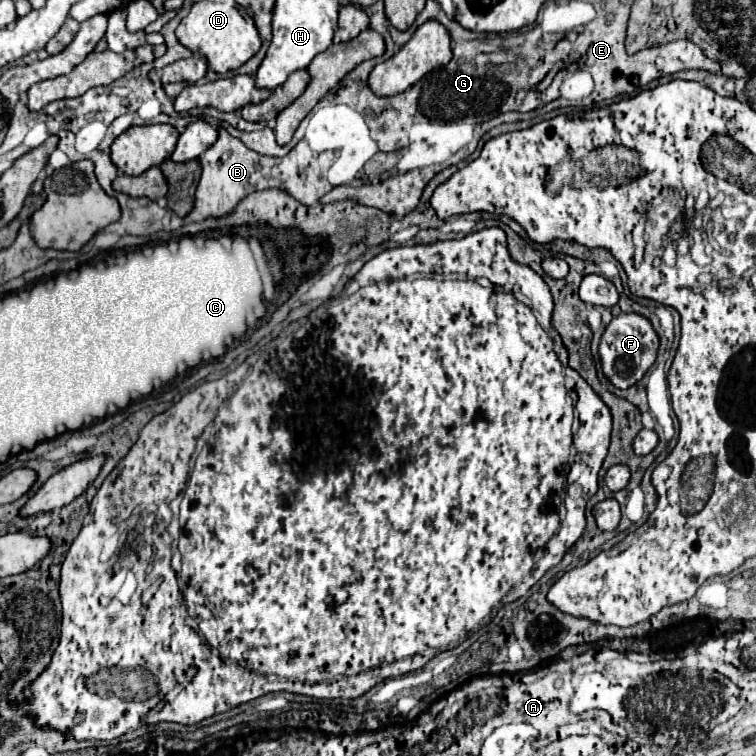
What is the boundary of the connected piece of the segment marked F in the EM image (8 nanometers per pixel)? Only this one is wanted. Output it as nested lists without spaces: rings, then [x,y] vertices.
[[[620,313],[618,317],[614,317],[600,339],[602,371],[606,379],[618,389],[628,389],[636,385],[656,361],[656,353],[658,353],[658,335],[646,317],[636,313],[628,315]]]

